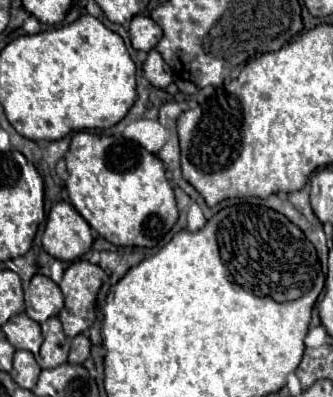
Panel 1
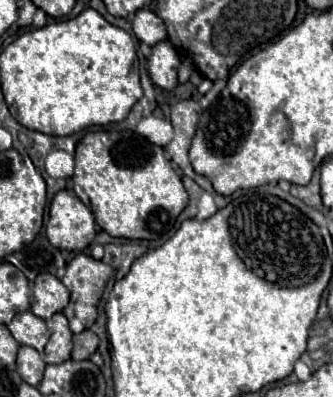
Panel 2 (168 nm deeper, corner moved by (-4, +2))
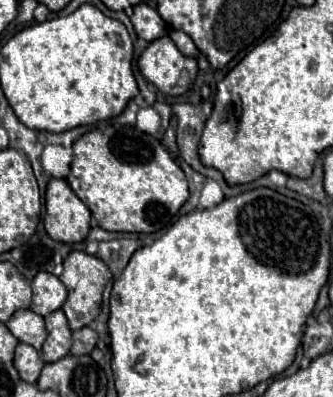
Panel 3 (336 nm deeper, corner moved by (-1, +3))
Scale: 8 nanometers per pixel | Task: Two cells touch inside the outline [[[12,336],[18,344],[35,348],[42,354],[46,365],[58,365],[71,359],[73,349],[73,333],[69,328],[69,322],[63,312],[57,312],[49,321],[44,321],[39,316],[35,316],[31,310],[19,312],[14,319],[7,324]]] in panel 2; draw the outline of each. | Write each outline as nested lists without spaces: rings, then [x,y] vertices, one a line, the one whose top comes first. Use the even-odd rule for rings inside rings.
[[[31,310],[16,314],[14,319],[7,324],[7,328],[18,344],[35,348],[41,354],[51,335],[48,322],[35,316]]]
[[[57,312],[49,319],[51,335],[46,343],[42,357],[46,365],[58,365],[71,359],[73,333],[63,312]]]

